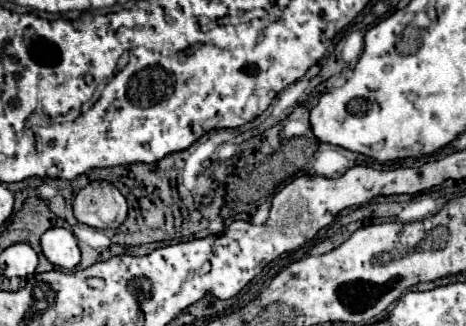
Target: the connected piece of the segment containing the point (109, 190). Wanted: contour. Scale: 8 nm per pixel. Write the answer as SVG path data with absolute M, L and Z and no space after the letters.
M92 181L74 199L74 217L98 229L116 229L124 223L126 213L124 195L108 181Z

